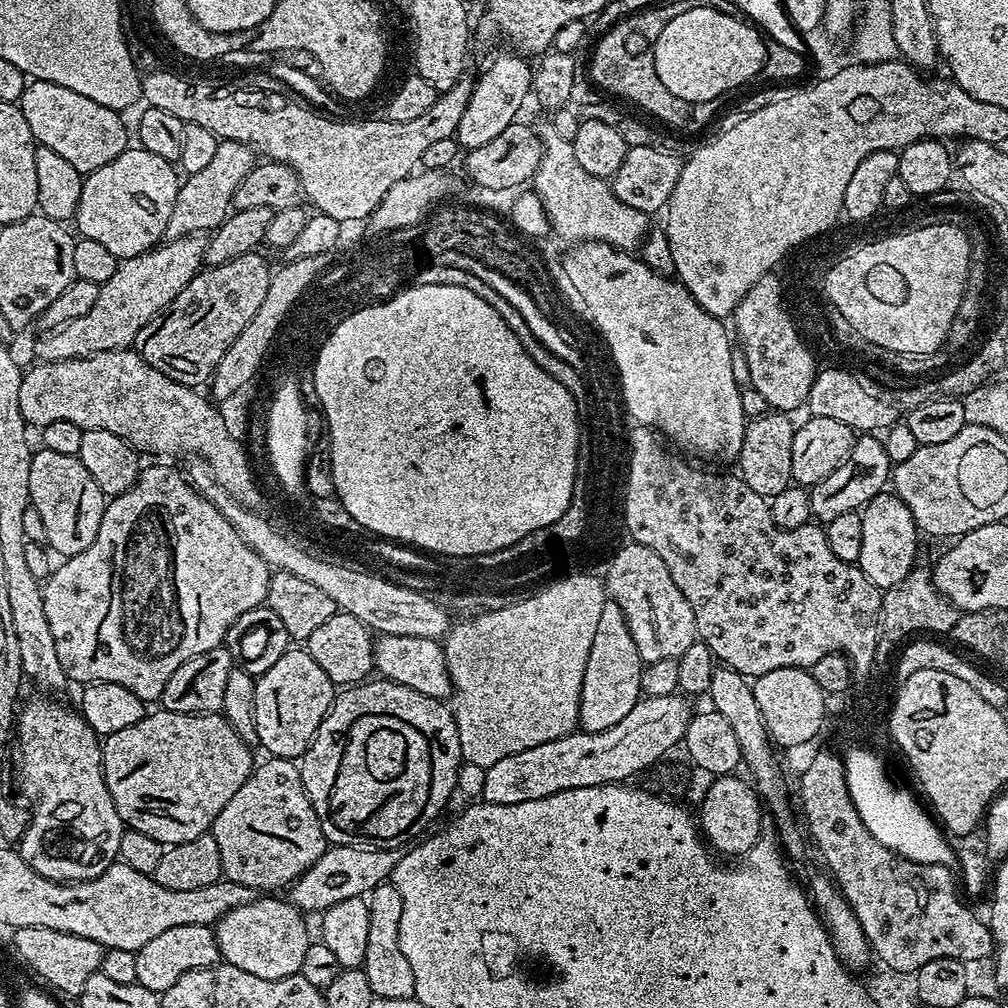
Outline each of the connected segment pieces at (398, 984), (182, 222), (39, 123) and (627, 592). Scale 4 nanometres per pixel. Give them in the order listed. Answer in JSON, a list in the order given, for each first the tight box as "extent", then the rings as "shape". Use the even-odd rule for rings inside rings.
[{"extent":[362,882,416,1000],"shape":[[[390,882],[379,884],[374,891],[367,893],[368,910],[370,912],[370,930],[366,941],[366,958],[362,965],[366,979],[370,981],[370,990],[373,997],[381,1000],[410,1000],[416,995],[414,990],[414,974],[410,971],[410,962],[402,954],[398,946],[398,925],[402,922],[402,896]]]},{"extent":[164,140,258,240],"shape":[[[222,140],[212,160],[198,174],[188,176],[185,184],[176,189],[174,210],[170,210],[170,222],[166,222],[164,240],[177,240],[183,236],[198,236],[215,232],[218,225],[230,215],[234,190],[238,190],[242,178],[258,163],[253,149],[242,142]]]},{"extent":[18,80,130,174],"shape":[[[32,80],[18,103],[37,145],[54,150],[54,154],[66,158],[66,162],[81,174],[98,170],[98,166],[106,166],[106,162],[114,162],[114,158],[129,147],[130,128],[124,125],[120,117],[123,115],[117,109],[102,106],[102,102],[94,102],[94,98],[85,98],[74,90],[66,90],[66,86]]]},{"extent":[610,542,698,664],"shape":[[[635,542],[625,543],[618,550],[610,579],[616,603],[628,620],[630,634],[644,664],[679,660],[682,654],[686,654],[686,649],[698,638],[694,610],[690,610],[690,602],[686,602],[682,590],[674,586],[666,562],[662,562],[654,550]]]}]

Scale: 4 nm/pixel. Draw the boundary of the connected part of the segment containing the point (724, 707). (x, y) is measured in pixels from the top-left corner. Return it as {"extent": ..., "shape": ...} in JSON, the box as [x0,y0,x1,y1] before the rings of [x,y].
{"extent":[706,666,806,857],"shape":[[[717,666],[714,670],[714,678],[710,682],[710,690],[706,694],[707,699],[712,699],[711,707],[718,714],[722,714],[722,718],[726,718],[726,722],[730,722],[730,726],[734,729],[735,736],[738,737],[738,746],[740,747],[740,759],[743,767],[749,768],[752,771],[750,775],[751,783],[754,785],[761,801],[772,811],[772,816],[776,819],[776,825],[774,825],[775,831],[778,833],[779,843],[782,845],[783,851],[787,853],[789,857],[800,856],[804,852],[804,838],[806,842],[806,836],[796,829],[796,824],[792,821],[792,808],[788,805],[788,792],[784,789],[784,780],[780,777],[780,768],[776,765],[776,752],[772,738],[769,736],[766,730],[766,722],[762,718],[762,710],[758,710],[758,698],[754,698],[754,690],[752,689],[752,680],[749,677],[738,674],[733,668],[725,668],[723,666]]]}

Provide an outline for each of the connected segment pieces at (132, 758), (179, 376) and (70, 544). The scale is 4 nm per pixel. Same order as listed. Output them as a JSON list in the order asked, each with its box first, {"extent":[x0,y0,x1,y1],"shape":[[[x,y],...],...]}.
[{"extent":[102,710,254,846],"shape":[[[163,710],[149,711],[141,720],[134,722],[134,726],[126,726],[126,730],[118,730],[118,734],[103,737],[102,751],[104,753],[104,781],[110,790],[110,798],[114,798],[114,806],[118,810],[122,822],[134,830],[142,830],[142,834],[150,834],[150,838],[158,838],[158,842],[162,842],[165,846],[190,842],[194,838],[205,835],[218,818],[218,814],[222,814],[222,806],[226,806],[226,802],[230,802],[230,798],[234,798],[234,794],[238,794],[242,782],[246,782],[246,778],[252,773],[254,767],[253,749],[242,740],[234,730],[234,726],[220,712],[182,714]]]},{"extent":[134,251,273,389],"shape":[[[259,251],[247,252],[238,258],[234,258],[225,264],[205,267],[196,273],[196,276],[178,294],[178,298],[172,300],[170,306],[166,306],[152,320],[146,322],[138,331],[134,343],[134,351],[141,356],[154,370],[166,374],[179,384],[185,384],[187,388],[199,389],[200,384],[207,385],[212,379],[212,373],[216,371],[216,363],[230,350],[234,338],[246,330],[250,318],[258,314],[258,306],[266,299],[266,290],[270,290],[273,269],[268,268],[266,261],[260,257]]]},{"extent":[29,447,106,558],"shape":[[[43,447],[33,451],[29,498],[31,507],[42,514],[42,526],[46,526],[46,544],[53,553],[61,552],[61,557],[67,558],[86,550],[86,546],[94,542],[102,522],[106,497],[90,470],[82,466],[79,456],[54,454],[54,450]]]}]

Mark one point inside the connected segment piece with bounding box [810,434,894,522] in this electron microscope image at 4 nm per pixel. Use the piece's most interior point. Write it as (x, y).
(866, 471)

